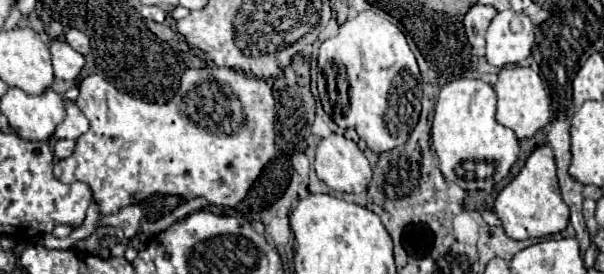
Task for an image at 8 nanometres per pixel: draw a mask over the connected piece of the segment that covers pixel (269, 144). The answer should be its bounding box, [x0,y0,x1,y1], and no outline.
[54,66,279,214]

